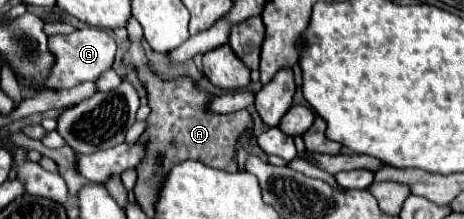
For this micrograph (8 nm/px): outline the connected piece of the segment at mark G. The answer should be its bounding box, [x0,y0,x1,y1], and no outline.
[44,28,116,90]

